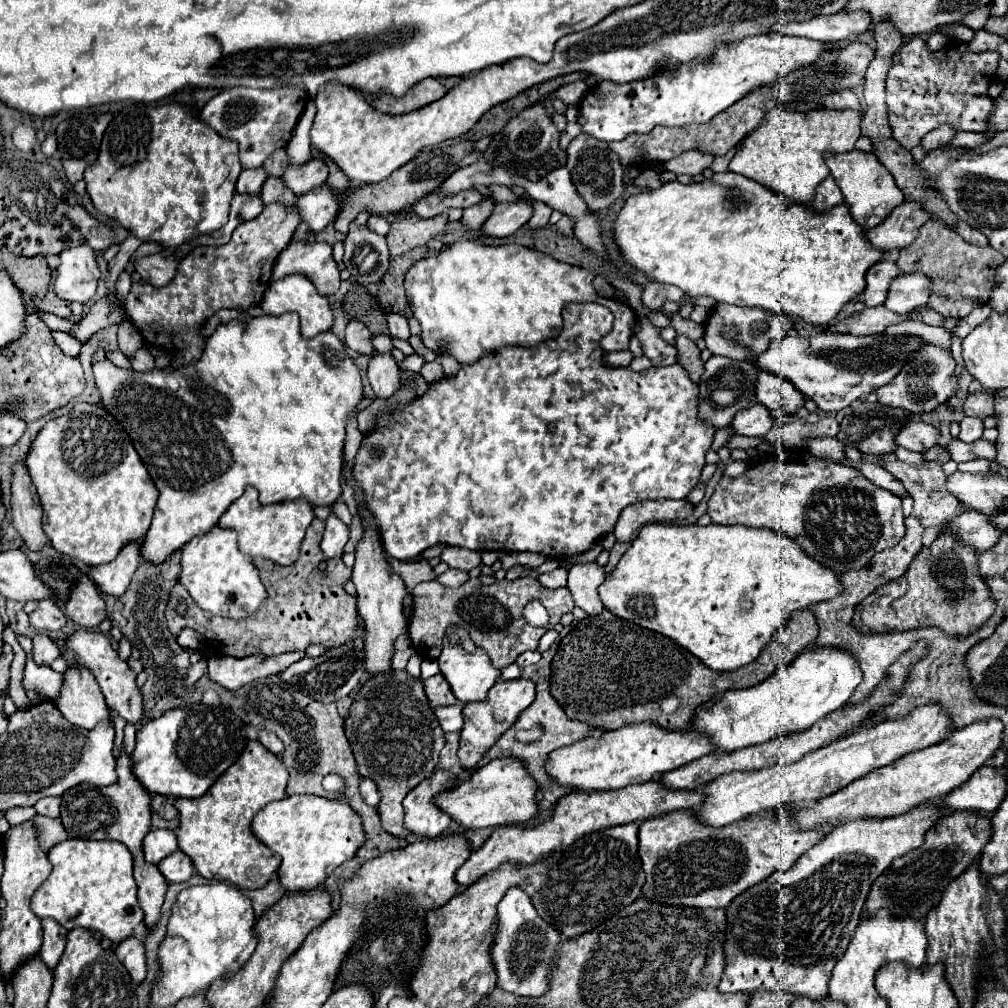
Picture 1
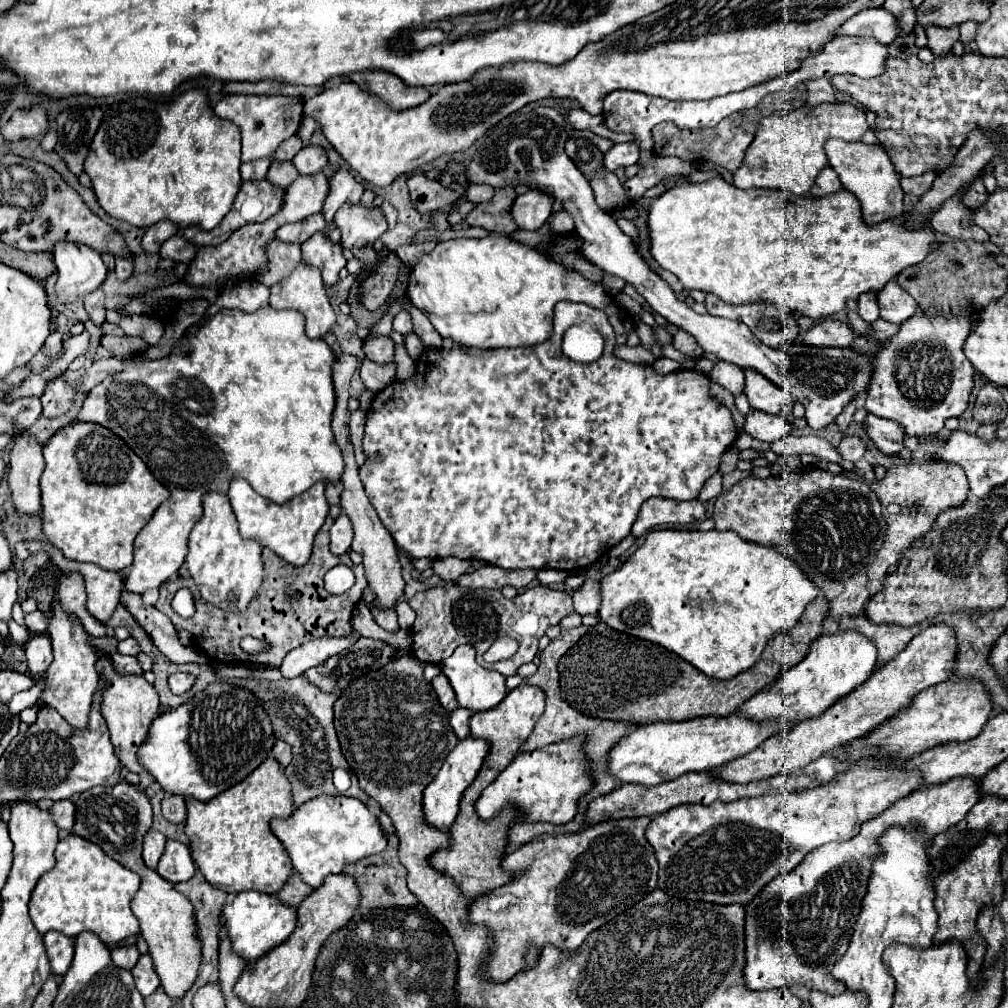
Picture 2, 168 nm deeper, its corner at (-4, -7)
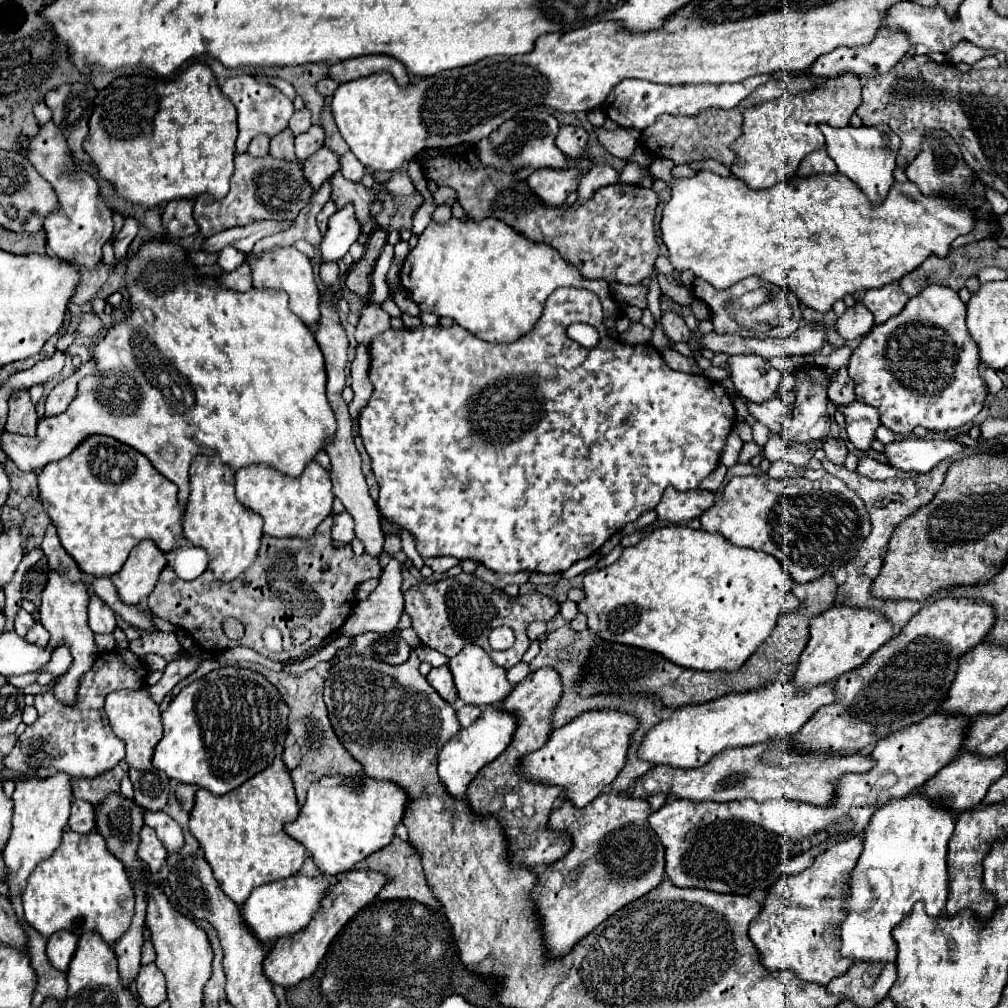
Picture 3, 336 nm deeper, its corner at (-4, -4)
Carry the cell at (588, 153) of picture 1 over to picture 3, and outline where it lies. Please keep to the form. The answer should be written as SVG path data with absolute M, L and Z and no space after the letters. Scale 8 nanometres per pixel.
M561 126L555 144L569 158L579 158L587 154L587 132L579 126Z

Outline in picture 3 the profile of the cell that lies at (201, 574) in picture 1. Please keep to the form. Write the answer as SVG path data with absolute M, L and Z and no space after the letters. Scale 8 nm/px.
M197 454L189 468L191 492L183 514L185 538L199 546L209 556L209 570L221 580L235 580L245 568L249 568L257 556L259 540L263 536L263 520L257 512L249 512L235 496L235 470L213 456Z

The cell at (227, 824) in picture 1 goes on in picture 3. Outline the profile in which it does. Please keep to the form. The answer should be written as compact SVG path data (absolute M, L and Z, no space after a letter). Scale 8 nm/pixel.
M281 758L225 796L213 796L205 788L197 790L189 828L199 840L223 892L235 904L245 904L253 888L299 872L307 850L285 832L285 824L293 822L297 814L295 788Z

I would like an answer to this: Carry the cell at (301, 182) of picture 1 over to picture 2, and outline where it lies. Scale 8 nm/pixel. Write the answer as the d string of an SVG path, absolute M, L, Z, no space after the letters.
M315 145L301 149L293 159L293 165L297 167L299 175L317 175L327 167L327 163L329 163L329 159L327 159L325 149L315 147Z

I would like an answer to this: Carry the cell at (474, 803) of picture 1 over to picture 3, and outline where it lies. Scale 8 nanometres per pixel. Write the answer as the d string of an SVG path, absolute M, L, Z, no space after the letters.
M593 710L573 718L567 726L555 728L549 742L539 750L525 756L521 772L525 778L541 780L543 784L557 784L565 788L565 798L577 808L587 806L617 778L627 762L627 748L633 732L637 730L637 718L621 710Z

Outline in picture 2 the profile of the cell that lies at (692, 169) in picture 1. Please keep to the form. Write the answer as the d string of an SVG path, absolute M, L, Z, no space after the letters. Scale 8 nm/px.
M641 151L641 159L639 163L643 165L639 169L639 173L631 179L625 181L625 191L627 195L637 201L643 197L643 193L649 189L649 187L655 187L657 183L661 183L663 179L669 179L673 175L681 175L681 177L687 177L691 171L693 171L693 163L687 163L687 161L681 161L681 159L675 159L675 157L657 157L655 153L651 151Z

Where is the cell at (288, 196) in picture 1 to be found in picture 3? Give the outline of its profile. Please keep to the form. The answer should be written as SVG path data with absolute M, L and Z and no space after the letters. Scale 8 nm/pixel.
M285 128L285 132L281 132L279 136L271 138L271 150L269 154L275 158L285 158L285 160L293 160L295 152L293 152L293 132L289 132L289 128Z

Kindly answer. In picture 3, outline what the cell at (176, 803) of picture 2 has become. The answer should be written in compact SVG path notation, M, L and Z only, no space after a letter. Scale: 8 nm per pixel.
M179 784L179 786L177 786L175 796L177 796L177 800L179 800L179 804L183 806L185 812L191 812L191 810L193 810L195 792L197 792L197 786L193 786L193 784Z

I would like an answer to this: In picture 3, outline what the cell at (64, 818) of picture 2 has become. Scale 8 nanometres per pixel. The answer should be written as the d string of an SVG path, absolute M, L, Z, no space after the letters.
M75 800L73 808L71 808L69 828L79 834L93 832L93 804L89 804L85 800Z

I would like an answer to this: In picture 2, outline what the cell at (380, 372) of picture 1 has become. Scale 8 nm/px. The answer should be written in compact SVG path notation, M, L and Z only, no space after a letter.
M373 337L373 339L367 339L365 345L363 345L363 351L365 351L365 357L371 359L371 361L375 361L377 365L393 363L395 347L393 347L393 341L389 337Z

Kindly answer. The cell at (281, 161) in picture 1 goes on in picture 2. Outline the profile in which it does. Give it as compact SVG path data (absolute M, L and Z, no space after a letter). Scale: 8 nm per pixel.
M297 135L289 137L287 141L281 143L281 147L273 153L273 161L277 163L285 163L285 161L293 161L293 157L297 155L297 151L301 151L301 139Z

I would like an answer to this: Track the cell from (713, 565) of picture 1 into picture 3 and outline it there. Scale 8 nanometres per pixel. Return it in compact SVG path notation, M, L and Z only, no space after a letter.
M661 526L655 528L651 534L647 534L641 542L637 542L635 546L627 546L623 548L623 554L617 562L613 562L611 566L605 566L601 570L595 572L587 572L583 578L583 586L585 586L585 598L581 602L577 602L579 612L583 612L587 616L587 628L597 634L601 640L605 642L615 642L615 644L625 644L625 646L635 646L635 648L645 648L651 650L659 656L663 656L665 660L683 666L683 668L691 668L691 670L737 670L743 666L743 662L759 648L759 644L769 636L769 632L773 630L773 626L777 624L779 616L787 610L795 610L797 608L797 598L793 596L793 586L795 582L787 576L787 572L783 572L781 564L777 564L777 558L765 554L765 552L757 552L751 548L739 548L733 546L729 540L721 538L719 534L709 534L705 530L691 530L687 526Z

